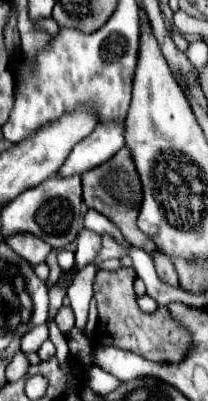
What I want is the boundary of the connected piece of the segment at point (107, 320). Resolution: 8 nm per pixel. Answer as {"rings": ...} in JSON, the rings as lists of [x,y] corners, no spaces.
{"rings":[[[120,268],[120,270],[98,270],[94,276],[94,298],[98,300],[100,310],[100,326],[98,326],[98,346],[114,346],[130,352],[138,352],[138,356],[154,362],[182,362],[186,352],[190,352],[190,332],[170,316],[168,306],[164,310],[156,310],[156,314],[144,314],[136,302],[134,294],[136,270]]]}

